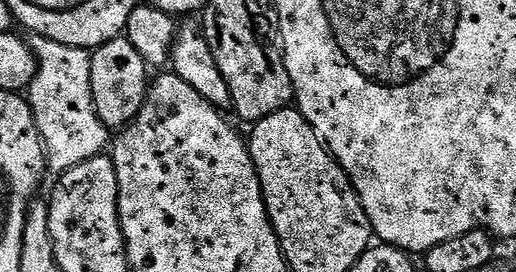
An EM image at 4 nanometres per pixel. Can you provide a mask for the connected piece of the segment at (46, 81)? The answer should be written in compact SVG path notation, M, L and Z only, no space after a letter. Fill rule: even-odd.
M31 35L28 43L34 52L34 57L38 59L38 73L28 89L30 109L36 118L42 146L46 150L47 169L51 173L61 174L72 170L72 166L80 166L80 162L88 162L88 158L103 155L111 143L112 132L104 122L100 122L96 114L96 106L92 102L91 53L85 48L64 46L43 36Z

